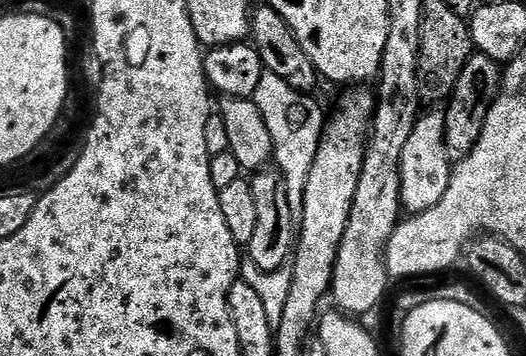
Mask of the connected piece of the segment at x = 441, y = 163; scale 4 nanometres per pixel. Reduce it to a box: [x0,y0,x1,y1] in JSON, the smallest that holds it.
[400,107,453,215]

